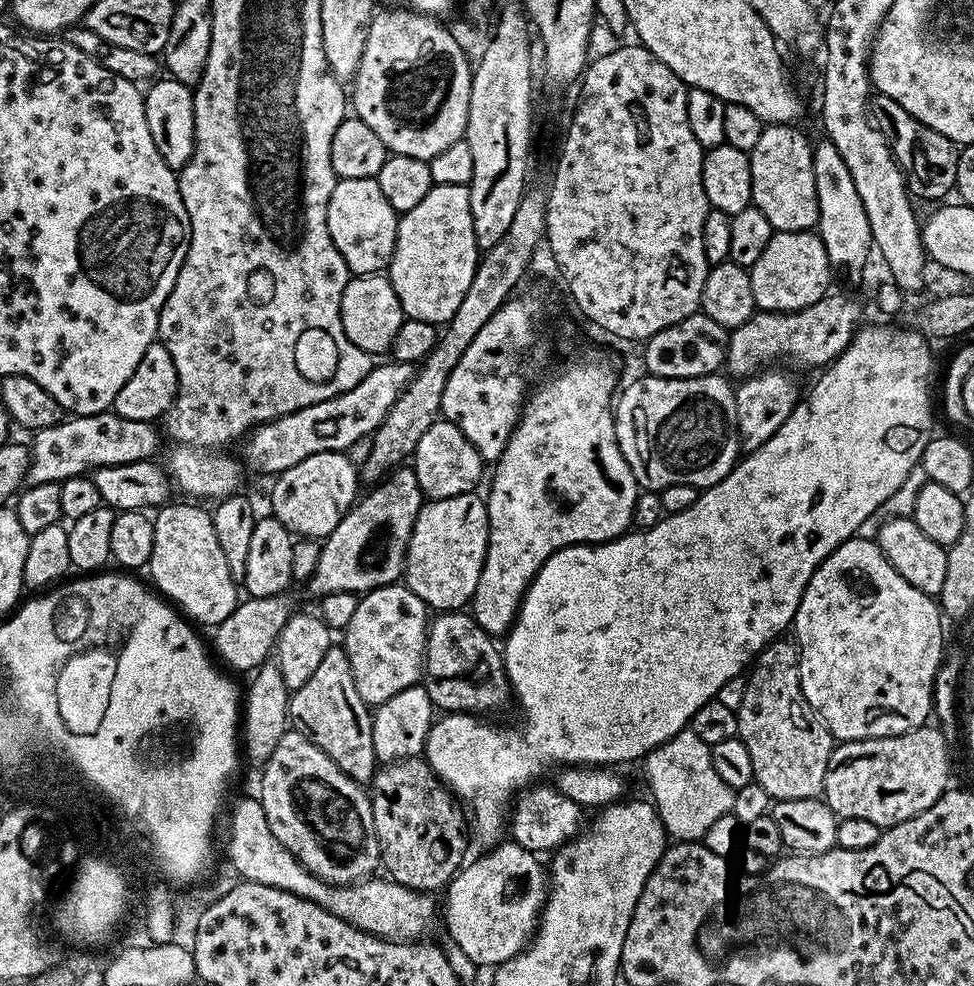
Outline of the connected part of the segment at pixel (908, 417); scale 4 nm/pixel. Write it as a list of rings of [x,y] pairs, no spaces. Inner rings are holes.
[[[880,322],[884,324],[868,324],[857,327],[855,336],[852,337],[851,342],[846,346],[844,353],[831,364],[823,369],[824,372],[816,380],[816,385],[808,392],[808,397],[801,399],[794,406],[794,410],[790,414],[790,418],[786,418],[786,422],[782,426],[778,426],[778,430],[774,430],[774,434],[770,438],[766,438],[766,442],[762,442],[762,446],[758,446],[758,450],[747,453],[736,465],[730,470],[730,474],[726,474],[726,478],[722,478],[722,482],[718,482],[714,486],[703,489],[700,497],[694,502],[694,506],[686,506],[686,510],[681,512],[670,512],[665,515],[664,519],[658,521],[654,526],[643,530],[632,530],[627,534],[619,536],[616,540],[607,540],[605,544],[575,544],[569,548],[558,550],[546,561],[538,570],[538,574],[532,579],[532,585],[529,586],[528,591],[524,593],[524,600],[520,604],[520,612],[516,615],[516,621],[512,623],[511,628],[508,629],[506,635],[502,640],[502,655],[504,658],[504,669],[508,675],[508,687],[511,695],[520,703],[520,712],[524,715],[524,725],[521,728],[495,728],[492,724],[483,724],[483,719],[477,718],[475,715],[467,712],[454,712],[451,714],[444,714],[433,723],[432,728],[428,731],[428,740],[424,744],[424,751],[422,753],[428,765],[434,770],[434,774],[442,783],[447,784],[452,789],[453,793],[466,805],[467,811],[470,813],[470,824],[473,829],[476,828],[485,836],[486,839],[495,841],[499,834],[500,828],[505,827],[506,824],[506,809],[509,807],[510,801],[513,799],[514,793],[517,790],[523,789],[525,786],[531,785],[533,782],[539,781],[540,776],[544,772],[544,768],[548,768],[551,764],[555,766],[620,766],[616,764],[624,764],[627,760],[639,761],[641,758],[653,752],[662,742],[666,742],[670,738],[674,738],[674,734],[685,731],[691,725],[694,714],[698,714],[698,710],[702,710],[702,706],[706,706],[708,700],[714,700],[718,694],[718,690],[722,690],[722,685],[725,682],[730,682],[730,678],[741,675],[755,661],[756,657],[766,647],[766,645],[777,639],[778,634],[784,627],[791,625],[796,619],[796,611],[800,605],[802,594],[806,590],[806,586],[810,582],[810,578],[814,574],[814,570],[818,570],[818,566],[831,552],[840,544],[845,544],[848,540],[853,539],[857,535],[856,532],[904,483],[908,480],[908,475],[912,471],[917,471],[918,465],[923,458],[923,451],[926,449],[928,441],[934,436],[932,430],[932,400],[928,397],[928,375],[932,372],[932,352],[928,349],[929,341],[926,339],[925,333],[919,330],[908,328],[891,328],[891,323]]]

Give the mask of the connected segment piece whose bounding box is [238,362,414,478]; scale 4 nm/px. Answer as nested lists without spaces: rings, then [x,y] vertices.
[[[387,363],[373,366],[366,378],[354,386],[354,390],[346,390],[334,398],[326,398],[326,402],[294,410],[276,420],[267,420],[265,424],[257,424],[239,445],[238,456],[243,467],[247,471],[249,468],[252,472],[261,472],[267,478],[275,478],[290,470],[290,466],[298,466],[302,458],[310,458],[310,454],[344,452],[358,442],[358,438],[371,437],[382,418],[390,414],[390,406],[398,402],[402,390],[412,381],[413,365]]]

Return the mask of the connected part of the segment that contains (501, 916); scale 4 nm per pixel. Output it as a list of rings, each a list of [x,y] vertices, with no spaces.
[[[505,842],[505,844],[500,844],[500,845],[499,844],[500,843],[497,843],[495,846],[492,846],[492,847],[497,846],[497,848],[492,848],[489,850],[489,852],[482,853],[481,856],[477,858],[477,860],[469,859],[467,861],[467,863],[465,863],[463,865],[463,867],[461,867],[460,871],[457,872],[456,875],[453,876],[452,879],[448,881],[448,883],[446,885],[446,891],[443,893],[443,895],[445,894],[445,896],[444,896],[444,924],[446,927],[448,927],[448,932],[450,934],[448,936],[450,937],[450,940],[452,942],[456,943],[458,946],[460,946],[462,948],[463,953],[465,953],[468,958],[472,959],[473,962],[477,966],[484,966],[484,964],[492,964],[491,966],[499,966],[501,964],[504,964],[510,958],[514,958],[515,956],[517,956],[519,954],[519,952],[521,952],[521,950],[524,949],[524,947],[526,947],[526,945],[529,943],[530,937],[533,935],[533,933],[535,933],[536,925],[539,924],[539,922],[540,922],[540,913],[542,911],[542,905],[543,905],[544,901],[547,900],[547,898],[548,898],[549,883],[546,879],[546,868],[545,868],[545,865],[543,868],[543,866],[540,865],[538,861],[536,861],[536,860],[539,860],[537,853],[531,852],[530,850],[526,850],[522,846],[518,846],[517,844],[513,844],[511,842]]]

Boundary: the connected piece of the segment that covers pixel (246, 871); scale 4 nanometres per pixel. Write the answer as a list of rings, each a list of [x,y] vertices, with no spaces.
[[[259,799],[240,800],[232,808],[232,829],[228,832],[228,860],[233,869],[239,872],[244,880],[253,880],[256,884],[265,884],[281,888],[287,892],[292,892],[296,896],[301,896],[307,900],[312,900],[338,918],[350,922],[355,928],[360,928],[363,932],[369,932],[375,936],[381,936],[384,940],[407,940],[416,942],[420,936],[432,924],[432,899],[427,892],[416,892],[413,888],[402,886],[398,882],[387,878],[365,878],[358,880],[354,884],[330,884],[327,880],[318,878],[314,874],[307,872],[300,863],[274,838],[270,830],[270,822],[266,822],[266,814]]]

